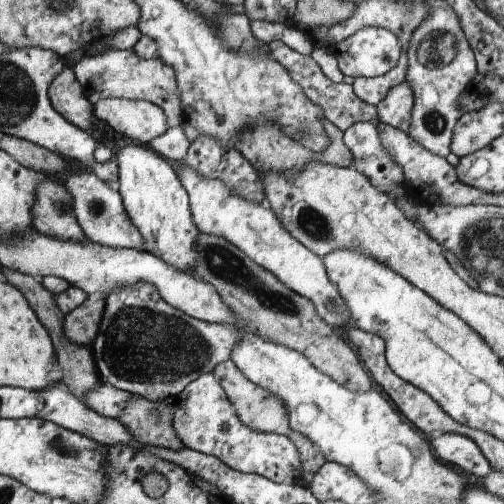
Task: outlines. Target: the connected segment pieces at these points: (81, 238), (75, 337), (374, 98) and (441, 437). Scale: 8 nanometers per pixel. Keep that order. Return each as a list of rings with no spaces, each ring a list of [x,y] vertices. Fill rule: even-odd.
[[[45,179],[42,184],[37,186],[37,202],[33,206],[33,229],[41,235],[48,235],[52,238],[66,241],[84,242],[88,240],[85,231],[82,230],[77,221],[73,206],[72,195],[62,184],[57,184],[49,179]]]
[[[88,297],[72,312],[63,318],[63,329],[66,338],[74,344],[89,347],[97,338],[101,318],[105,310],[105,300],[90,300]]]
[[[402,49],[396,66],[379,77],[358,77],[351,80],[356,96],[375,107],[386,98],[391,88],[406,81],[407,52]]]
[[[454,431],[437,434],[430,439],[430,444],[436,458],[454,464],[466,474],[484,478],[493,470],[491,462],[488,462],[479,446],[466,435]]]

